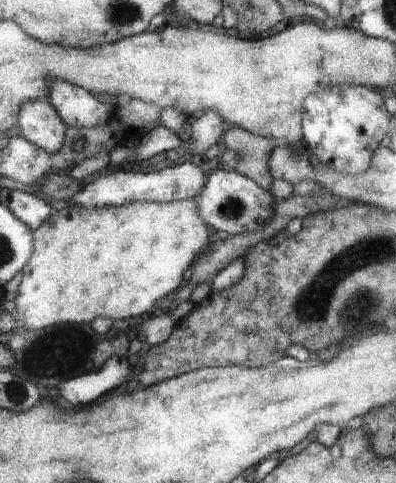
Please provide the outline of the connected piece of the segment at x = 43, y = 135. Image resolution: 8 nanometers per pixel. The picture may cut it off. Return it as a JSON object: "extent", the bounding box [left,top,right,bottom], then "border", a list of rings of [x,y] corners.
{"extent":[20,97,68,153],"border":[[[45,97],[23,105],[20,118],[23,136],[50,153],[62,149],[68,125],[57,107]]]}

